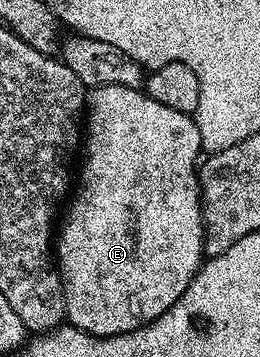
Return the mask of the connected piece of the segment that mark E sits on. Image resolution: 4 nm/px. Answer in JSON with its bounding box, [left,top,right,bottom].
[55,86,205,336]

